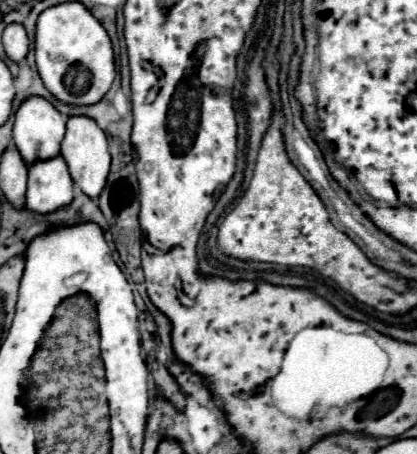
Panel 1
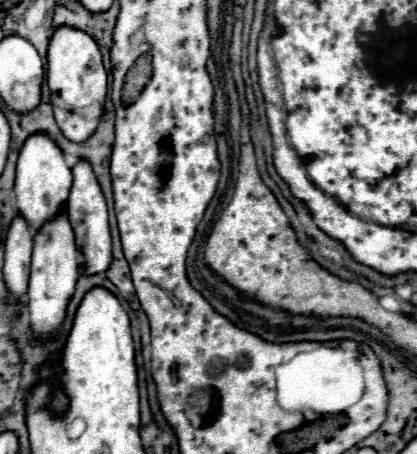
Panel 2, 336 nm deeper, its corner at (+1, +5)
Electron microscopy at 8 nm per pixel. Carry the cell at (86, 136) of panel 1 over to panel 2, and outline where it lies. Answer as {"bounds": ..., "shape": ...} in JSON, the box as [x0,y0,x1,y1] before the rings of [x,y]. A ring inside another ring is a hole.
{"bounds":[66,160,112,276],"shape":[[[80,160],[72,168],[74,176],[74,186],[66,204],[66,214],[70,220],[70,226],[74,230],[74,242],[82,260],[82,274],[84,276],[94,276],[102,274],[110,268],[112,264],[112,242],[110,242],[110,228],[108,228],[108,210],[106,210],[106,200],[102,196],[102,190],[98,186],[98,180],[92,172],[92,166],[84,160]]]}

